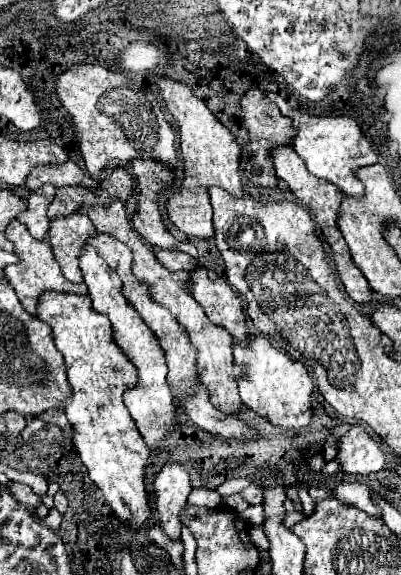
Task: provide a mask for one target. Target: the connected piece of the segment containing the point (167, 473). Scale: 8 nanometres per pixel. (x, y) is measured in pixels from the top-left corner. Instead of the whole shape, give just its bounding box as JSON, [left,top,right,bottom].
[154,462,190,540]

